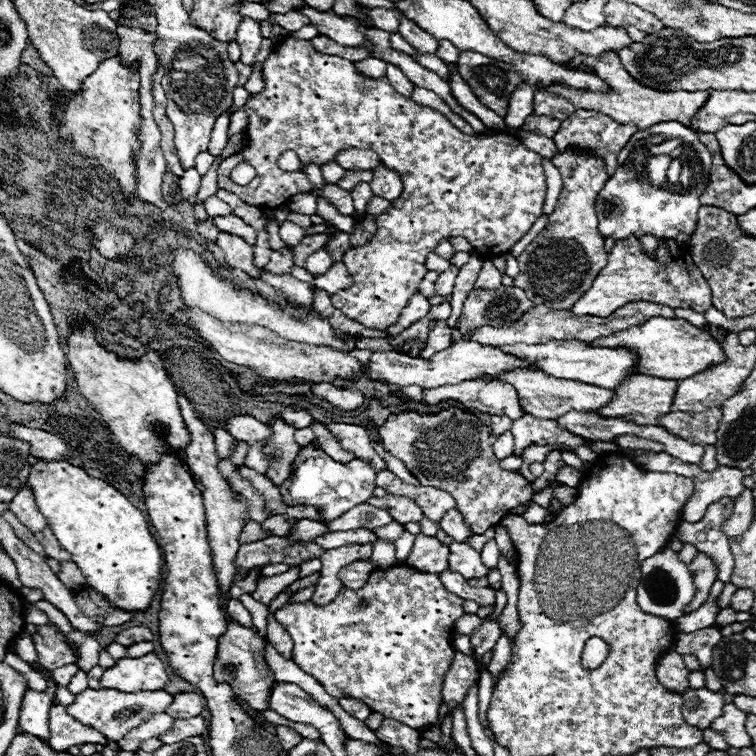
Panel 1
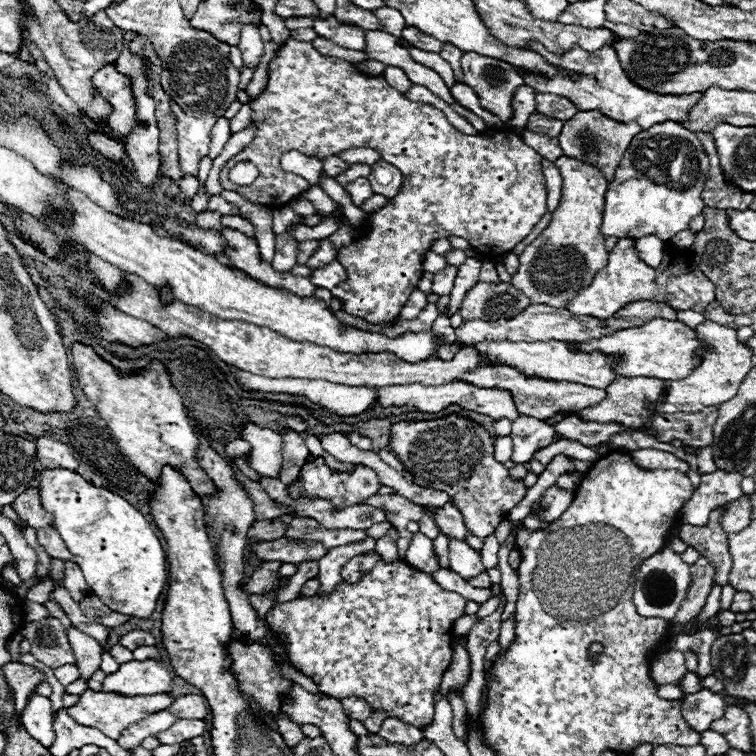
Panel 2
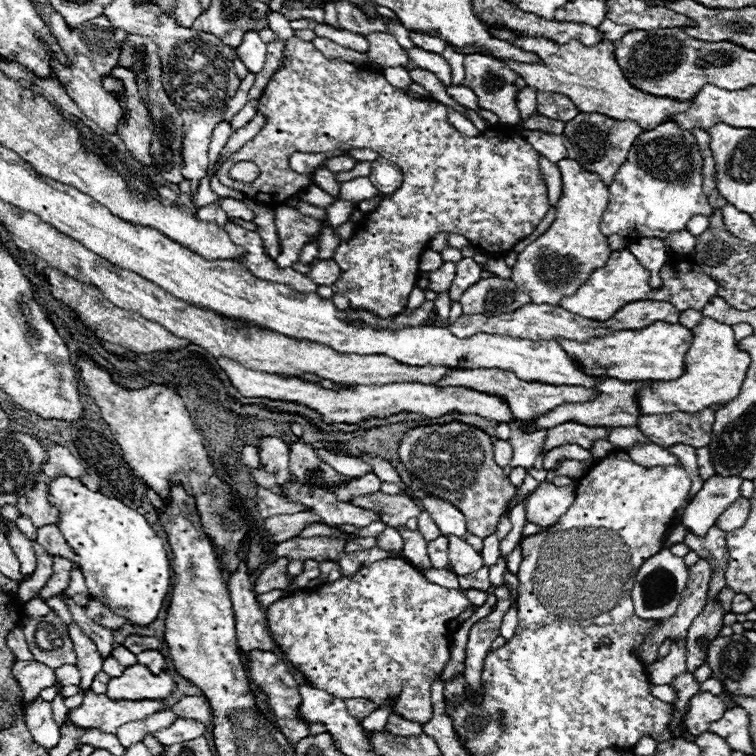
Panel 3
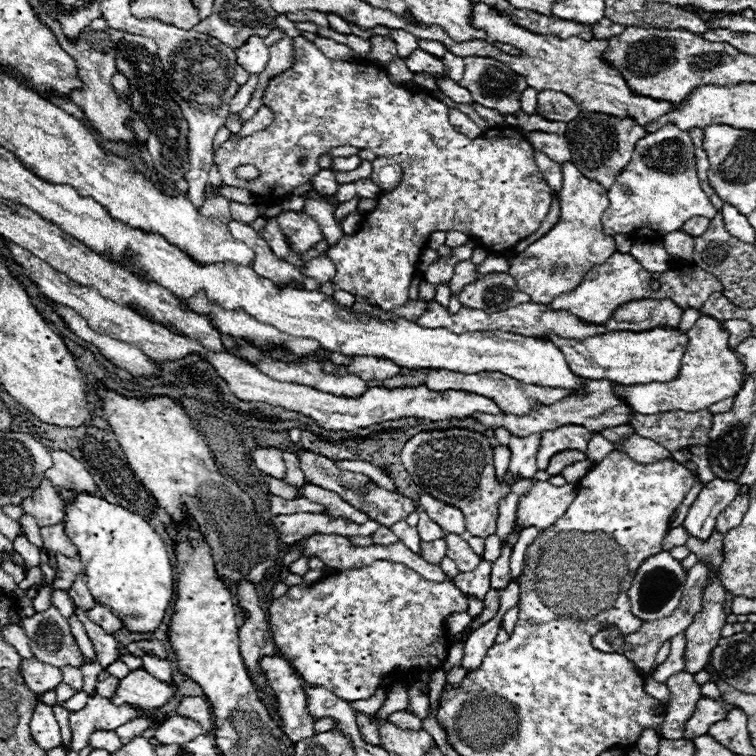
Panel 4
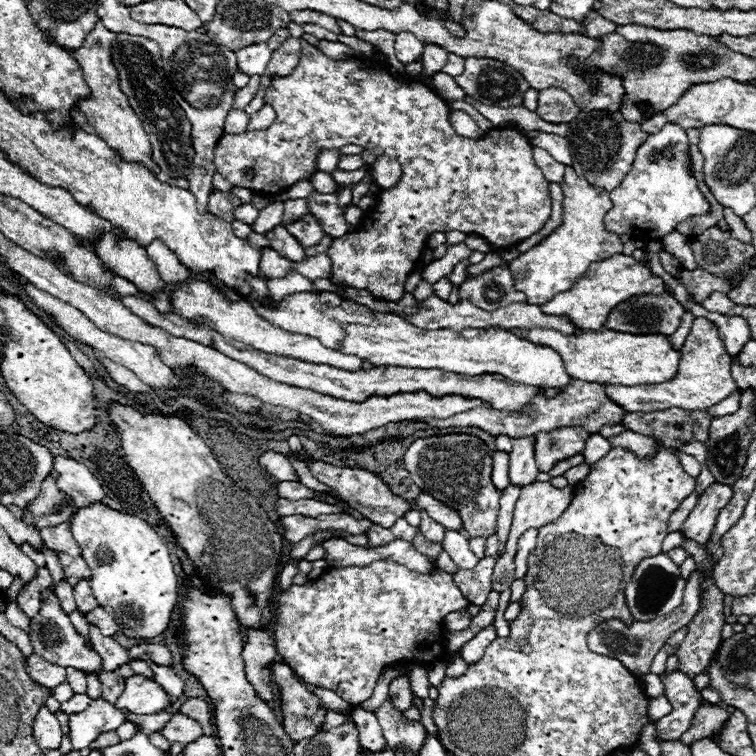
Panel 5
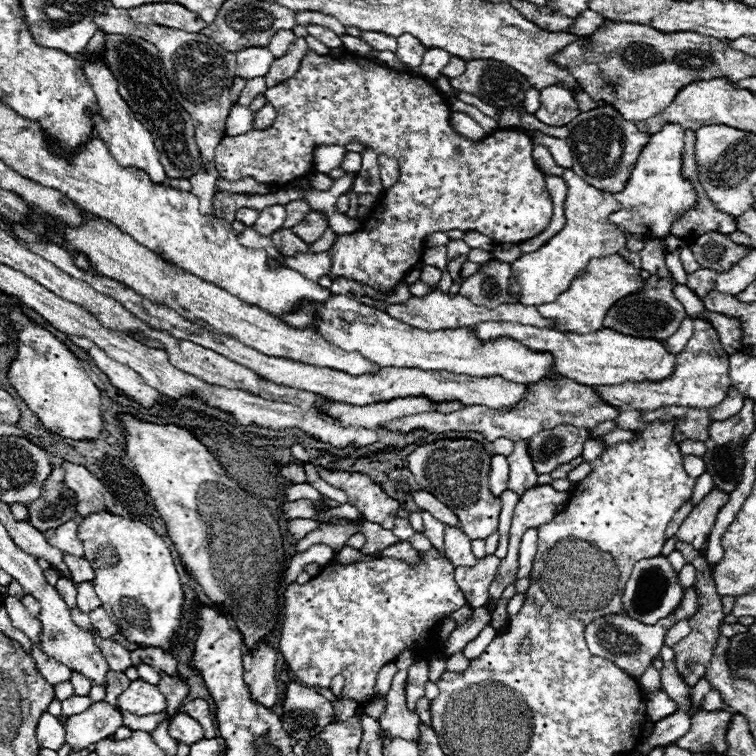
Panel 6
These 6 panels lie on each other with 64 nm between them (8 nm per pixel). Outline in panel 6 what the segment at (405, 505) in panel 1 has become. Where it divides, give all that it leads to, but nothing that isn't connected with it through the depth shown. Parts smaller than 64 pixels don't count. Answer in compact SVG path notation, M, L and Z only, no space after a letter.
M316 466L316 472L330 486L344 490L348 494L348 504L356 506L366 520L388 530L394 526L396 512L401 508L400 502L386 494L370 476L360 472L352 474L342 470L326 470L322 466Z

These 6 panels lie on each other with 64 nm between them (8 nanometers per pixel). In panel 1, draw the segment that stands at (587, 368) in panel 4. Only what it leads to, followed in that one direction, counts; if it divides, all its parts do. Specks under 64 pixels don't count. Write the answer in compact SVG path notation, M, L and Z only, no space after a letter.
M660 316L650 318L642 326L628 328L616 336L604 336L590 344L608 346L608 348L616 348L616 346L636 348L640 356L640 362L636 366L638 374L648 374L648 376L668 378L668 380L684 380L702 370L708 370L714 364L726 362L722 344L714 336L710 336L708 330L696 328L688 320L682 320L682 318L660 318Z

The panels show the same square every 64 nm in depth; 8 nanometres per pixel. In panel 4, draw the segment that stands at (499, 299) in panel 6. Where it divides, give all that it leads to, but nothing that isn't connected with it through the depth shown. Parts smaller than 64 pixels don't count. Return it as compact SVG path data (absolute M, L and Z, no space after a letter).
M488 274L472 282L460 292L460 302L466 308L484 310L484 312L496 312L506 310L524 302L530 302L528 294L520 292L516 288L516 282L510 278L510 274Z

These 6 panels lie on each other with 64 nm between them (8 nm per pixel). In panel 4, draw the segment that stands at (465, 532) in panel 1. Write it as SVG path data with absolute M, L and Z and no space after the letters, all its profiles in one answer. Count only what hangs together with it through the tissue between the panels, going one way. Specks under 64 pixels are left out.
M428 494L420 496L418 506L446 532L446 534L464 534L466 532L466 522L464 522L464 514L454 508L448 506L446 502L440 502Z

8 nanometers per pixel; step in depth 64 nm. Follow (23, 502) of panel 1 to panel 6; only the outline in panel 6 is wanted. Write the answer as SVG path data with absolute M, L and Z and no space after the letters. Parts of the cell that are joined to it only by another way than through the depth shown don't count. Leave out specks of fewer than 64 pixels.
M54 466L52 474L44 480L40 498L28 506L28 520L36 530L44 532L76 518L74 494L66 486L62 486L62 478L64 470L60 466Z

